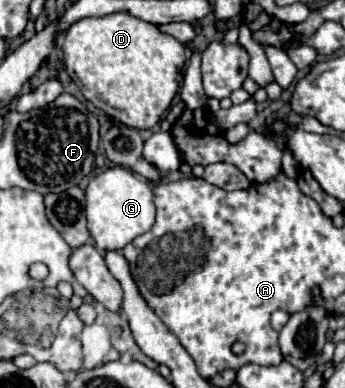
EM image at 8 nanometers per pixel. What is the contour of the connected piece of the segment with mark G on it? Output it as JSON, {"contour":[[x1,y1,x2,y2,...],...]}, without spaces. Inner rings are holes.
{"contour":[[110,166,102,174,94,176,86,188,86,216,88,230,92,234,94,246,100,252,122,250,136,236,148,232,154,224,154,202,152,188,146,178,134,174,128,168]]}

